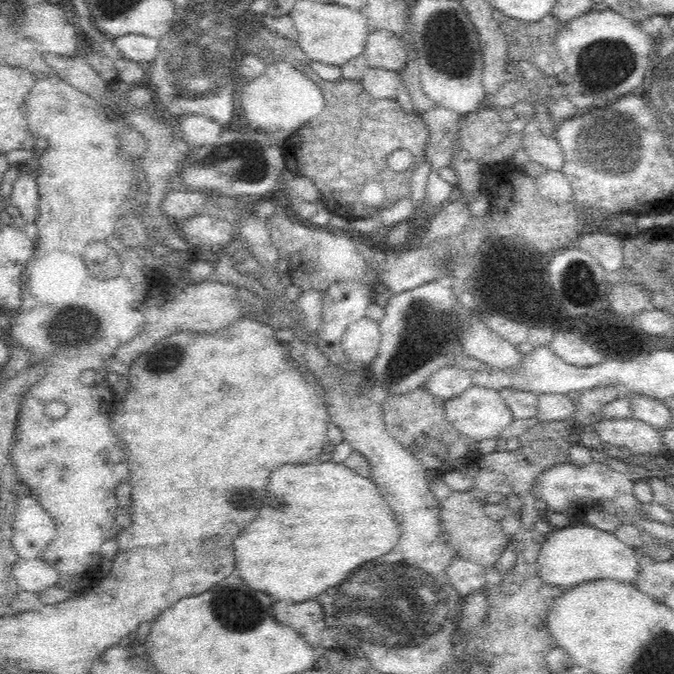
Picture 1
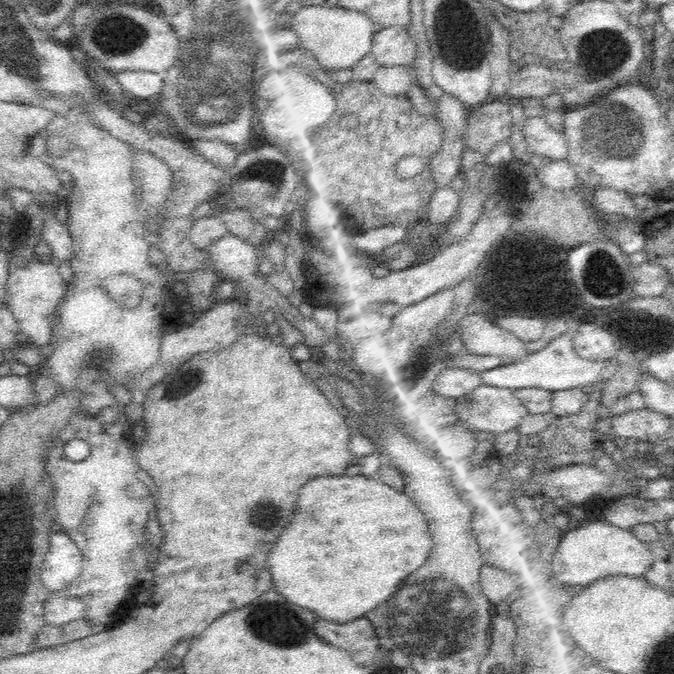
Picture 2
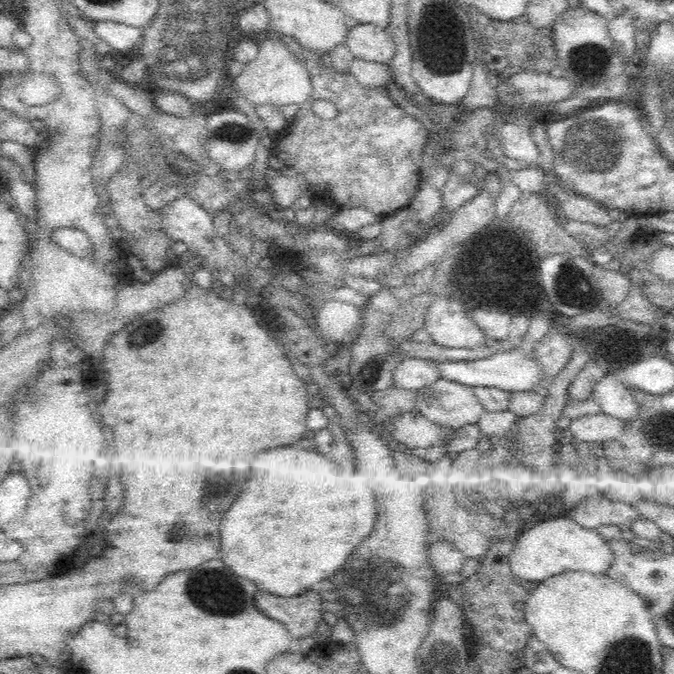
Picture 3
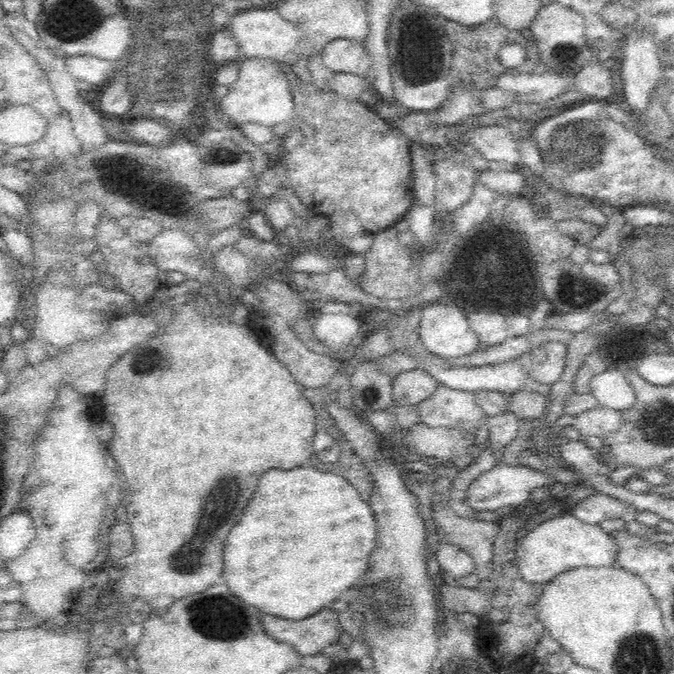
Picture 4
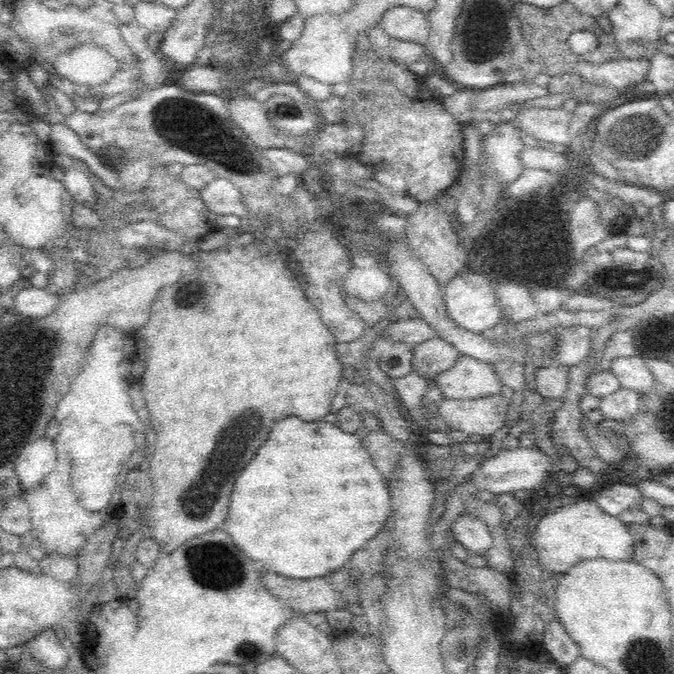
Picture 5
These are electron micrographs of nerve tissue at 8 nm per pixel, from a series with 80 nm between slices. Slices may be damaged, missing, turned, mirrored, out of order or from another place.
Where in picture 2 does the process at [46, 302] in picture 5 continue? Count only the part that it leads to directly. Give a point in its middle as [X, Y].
[14, 392]

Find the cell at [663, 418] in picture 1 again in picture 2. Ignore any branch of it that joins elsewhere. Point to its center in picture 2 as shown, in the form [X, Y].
[667, 400]

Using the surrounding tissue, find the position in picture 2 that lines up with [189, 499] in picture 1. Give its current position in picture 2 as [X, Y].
[219, 523]

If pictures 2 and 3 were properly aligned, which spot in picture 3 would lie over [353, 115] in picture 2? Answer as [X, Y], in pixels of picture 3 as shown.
[329, 104]

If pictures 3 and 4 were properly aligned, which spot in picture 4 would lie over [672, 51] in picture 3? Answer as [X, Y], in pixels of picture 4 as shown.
[650, 45]

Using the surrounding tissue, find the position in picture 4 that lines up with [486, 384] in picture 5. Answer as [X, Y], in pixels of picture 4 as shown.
[462, 408]

